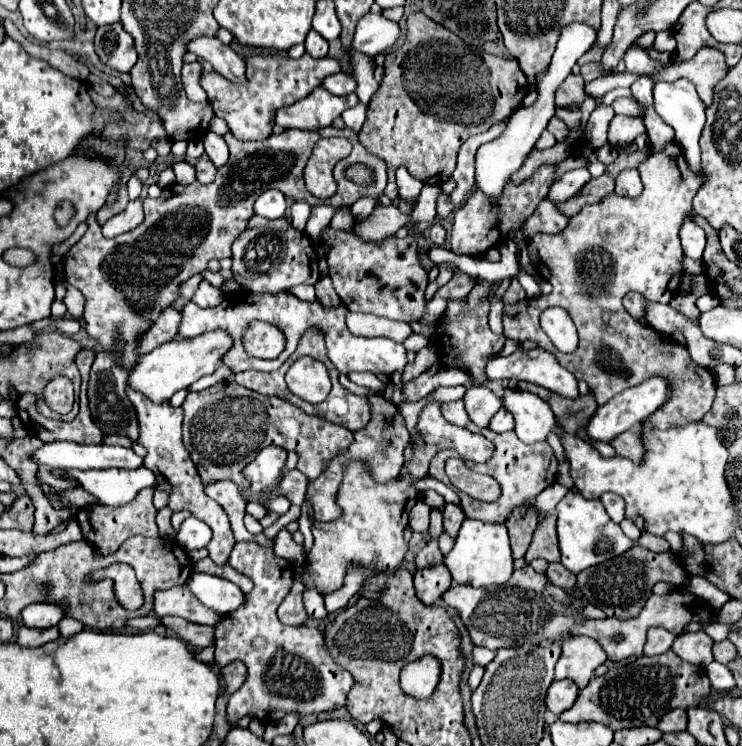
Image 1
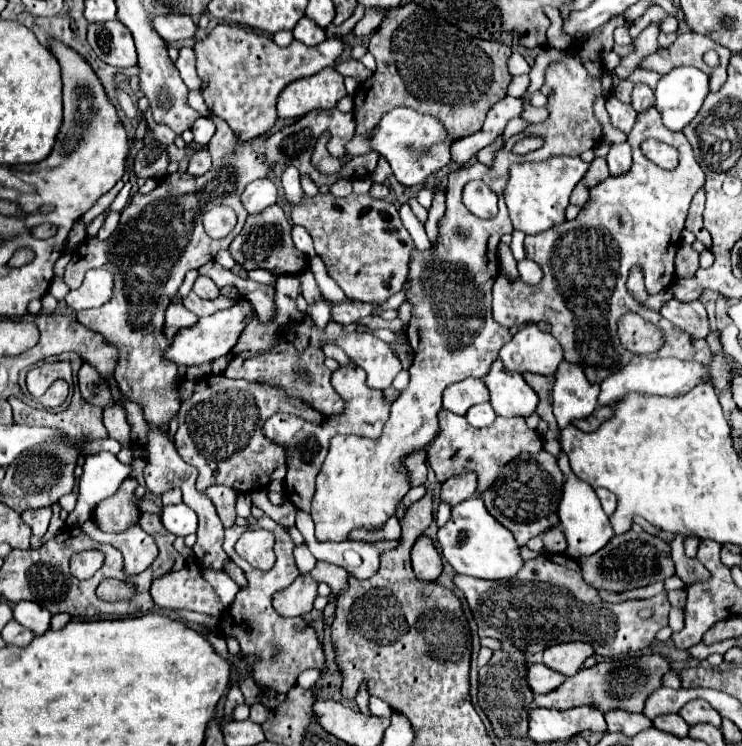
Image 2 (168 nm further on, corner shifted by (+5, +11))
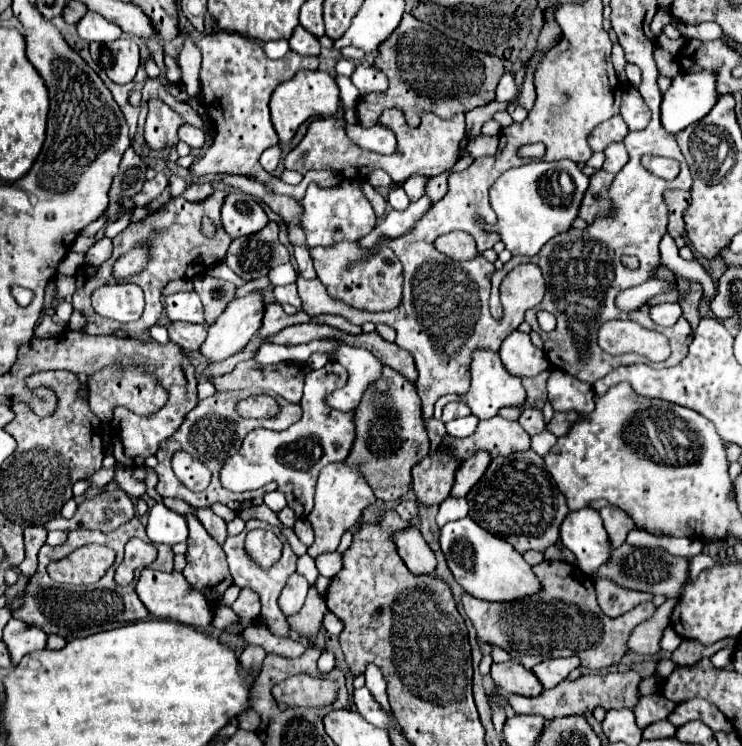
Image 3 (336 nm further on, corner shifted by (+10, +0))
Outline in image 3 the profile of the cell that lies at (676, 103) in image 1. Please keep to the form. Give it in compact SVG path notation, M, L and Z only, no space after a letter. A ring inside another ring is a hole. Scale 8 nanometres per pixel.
M712 70L678 74L662 98L662 126L678 134L702 120L716 104L716 74Z

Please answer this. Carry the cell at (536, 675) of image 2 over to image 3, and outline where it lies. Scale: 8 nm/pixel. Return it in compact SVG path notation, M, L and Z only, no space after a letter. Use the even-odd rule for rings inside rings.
M516 660L502 662L502 664L492 664L490 666L490 676L494 684L504 692L504 694L522 694L522 696L538 696L542 692L542 684L538 678L526 670L522 664Z

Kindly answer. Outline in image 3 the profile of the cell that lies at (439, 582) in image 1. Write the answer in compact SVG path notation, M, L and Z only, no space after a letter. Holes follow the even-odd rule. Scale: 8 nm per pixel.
M408 526L392 534L392 542L410 572L414 574L434 574L436 556L430 546L424 542L416 526Z

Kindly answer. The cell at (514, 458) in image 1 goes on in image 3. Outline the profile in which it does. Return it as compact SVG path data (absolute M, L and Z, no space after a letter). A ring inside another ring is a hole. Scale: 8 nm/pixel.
M494 416L490 420L482 420L476 432L462 440L452 440L452 436L444 436L444 444L452 448L452 452L464 460L478 450L488 450L494 458L496 456L510 456L520 450L530 448L530 436L526 430L512 420L502 416Z

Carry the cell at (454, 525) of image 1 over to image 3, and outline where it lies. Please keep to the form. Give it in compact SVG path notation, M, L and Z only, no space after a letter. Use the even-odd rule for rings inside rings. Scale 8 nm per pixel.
M476 452L472 458L468 458L464 464L460 464L460 468L456 472L454 486L452 486L452 496L466 496L468 490L484 474L490 460L492 460L492 456L488 452Z

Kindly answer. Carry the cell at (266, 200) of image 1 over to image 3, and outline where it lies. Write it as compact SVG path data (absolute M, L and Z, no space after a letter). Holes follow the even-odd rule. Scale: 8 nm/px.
M230 192L222 204L222 228L234 240L260 232L268 224L264 208L250 194Z

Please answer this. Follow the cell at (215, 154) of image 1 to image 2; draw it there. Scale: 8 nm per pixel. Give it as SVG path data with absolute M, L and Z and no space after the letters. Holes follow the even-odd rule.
M199 117L195 121L195 125L193 125L191 131L195 135L195 143L201 145L201 147L205 147L211 141L213 133L215 133L215 123L209 117Z

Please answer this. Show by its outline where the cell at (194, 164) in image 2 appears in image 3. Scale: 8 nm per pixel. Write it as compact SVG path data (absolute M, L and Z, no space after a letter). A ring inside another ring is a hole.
M192 184L186 192L184 192L184 198L188 202L202 202L206 200L206 196L212 196L214 188L210 184Z

